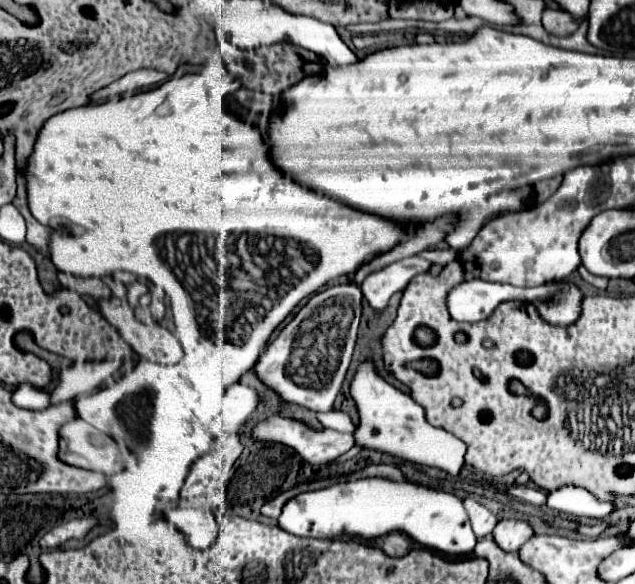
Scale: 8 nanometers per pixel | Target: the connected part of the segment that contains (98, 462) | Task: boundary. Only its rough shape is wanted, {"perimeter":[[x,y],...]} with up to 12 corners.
{"perimeter":[[81,418],[59,436],[61,460],[115,474],[119,444]]}

